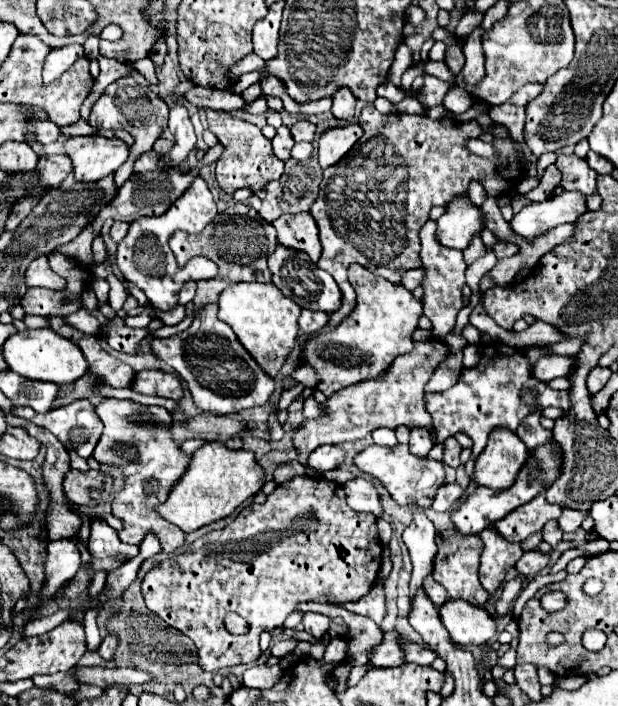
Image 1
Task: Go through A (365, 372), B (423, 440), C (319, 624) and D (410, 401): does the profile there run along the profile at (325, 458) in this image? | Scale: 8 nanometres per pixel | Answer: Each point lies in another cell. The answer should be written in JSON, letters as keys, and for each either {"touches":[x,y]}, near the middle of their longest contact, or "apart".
{"A":"apart","B":"apart","C":"apart","D":{"touches":[321,446]}}

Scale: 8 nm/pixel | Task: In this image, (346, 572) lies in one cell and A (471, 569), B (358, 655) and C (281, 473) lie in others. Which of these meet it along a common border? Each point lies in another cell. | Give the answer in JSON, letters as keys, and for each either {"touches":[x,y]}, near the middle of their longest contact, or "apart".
{"A":"apart","B":{"touches":[316,602]},"C":{"touches":[293,477]}}

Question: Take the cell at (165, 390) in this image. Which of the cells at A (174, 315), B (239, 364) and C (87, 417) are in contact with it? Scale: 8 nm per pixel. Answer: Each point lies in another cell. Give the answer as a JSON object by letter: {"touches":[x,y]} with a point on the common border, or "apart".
{"A":"apart","B":{"touches":[179,375]},"C":"apart"}

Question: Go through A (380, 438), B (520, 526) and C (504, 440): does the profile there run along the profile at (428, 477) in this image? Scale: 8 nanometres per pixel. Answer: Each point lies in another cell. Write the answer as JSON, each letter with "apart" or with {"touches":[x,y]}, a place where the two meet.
{"A":{"touches":[386,447]},"B":"apart","C":"apart"}

